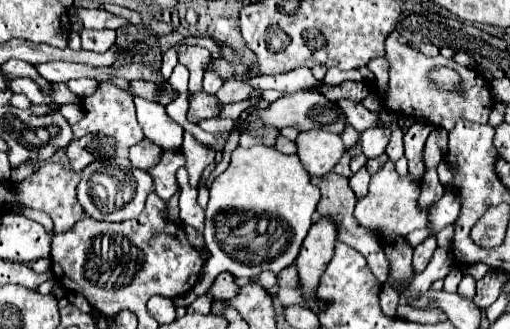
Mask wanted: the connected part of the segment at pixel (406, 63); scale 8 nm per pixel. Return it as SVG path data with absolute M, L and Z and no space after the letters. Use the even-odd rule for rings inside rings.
M393 31L385 41L385 57L390 62L388 93L384 99L386 109L398 113L398 115L408 115L408 117L416 117L416 119L424 119L436 127L442 127L446 131L450 131L456 123L456 119L464 117L468 121L476 121L476 123L486 123L490 109L494 105L492 101L492 93L490 93L490 85L484 77L480 77L474 69L458 65L454 59L446 59L442 55L436 57L426 57L424 53L420 53L418 49L408 47L406 43L400 43L400 35L398 31ZM432 67L450 67L456 69L462 77L462 87L464 87L464 95L452 95L446 91L438 91L428 83L428 71Z

